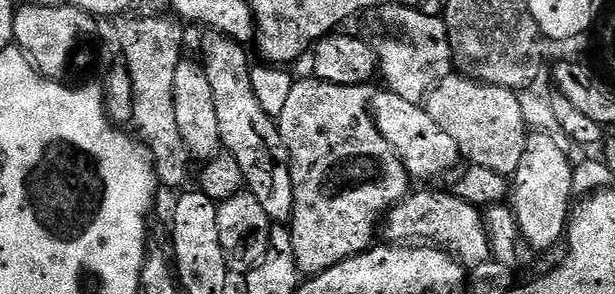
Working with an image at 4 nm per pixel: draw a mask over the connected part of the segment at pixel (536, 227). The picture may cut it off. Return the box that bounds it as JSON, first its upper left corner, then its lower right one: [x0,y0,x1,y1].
[511,132,575,253]

